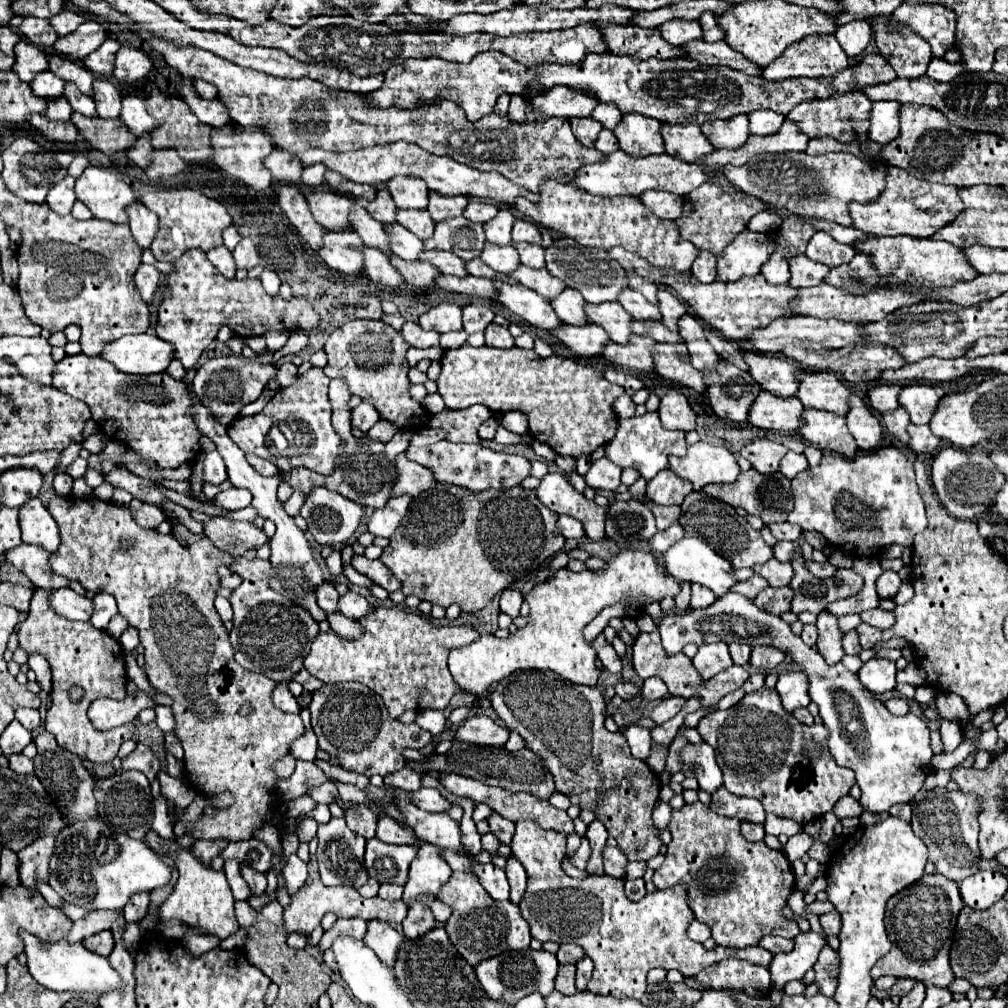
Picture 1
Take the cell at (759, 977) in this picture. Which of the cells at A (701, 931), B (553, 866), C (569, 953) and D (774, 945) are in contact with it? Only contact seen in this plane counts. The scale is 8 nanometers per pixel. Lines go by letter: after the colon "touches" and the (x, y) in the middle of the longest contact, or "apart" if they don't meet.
A: apart
B: touches (731, 957)
C: apart
D: apart

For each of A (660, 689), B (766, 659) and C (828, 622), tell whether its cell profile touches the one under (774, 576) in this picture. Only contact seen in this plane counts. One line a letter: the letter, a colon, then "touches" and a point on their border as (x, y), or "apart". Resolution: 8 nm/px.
A: apart
B: apart
C: apart

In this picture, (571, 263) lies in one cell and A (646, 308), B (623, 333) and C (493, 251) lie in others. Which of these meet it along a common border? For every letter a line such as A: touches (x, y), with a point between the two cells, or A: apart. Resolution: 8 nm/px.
A: touches (620, 291)
B: touches (600, 303)
C: apart

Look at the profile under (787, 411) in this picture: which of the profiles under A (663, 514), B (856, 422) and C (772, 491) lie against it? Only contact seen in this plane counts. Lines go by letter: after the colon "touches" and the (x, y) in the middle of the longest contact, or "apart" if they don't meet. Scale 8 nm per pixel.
A: apart
B: apart
C: apart

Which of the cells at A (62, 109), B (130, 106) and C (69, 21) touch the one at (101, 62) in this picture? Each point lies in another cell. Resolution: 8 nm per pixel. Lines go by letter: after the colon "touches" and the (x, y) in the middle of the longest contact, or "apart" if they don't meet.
A: apart
B: apart
C: apart

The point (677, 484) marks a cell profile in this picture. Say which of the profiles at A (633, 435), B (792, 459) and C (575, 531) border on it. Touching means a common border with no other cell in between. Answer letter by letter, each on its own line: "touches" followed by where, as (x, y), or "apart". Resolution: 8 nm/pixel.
A: touches (657, 473)
B: apart
C: apart

